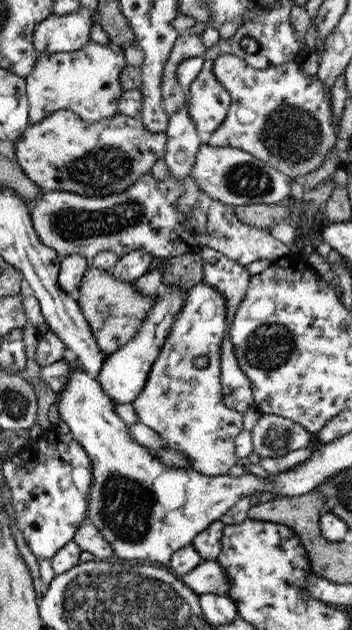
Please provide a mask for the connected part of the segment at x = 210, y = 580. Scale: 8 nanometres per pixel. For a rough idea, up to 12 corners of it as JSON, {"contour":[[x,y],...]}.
{"contour":[[216,560],[179,578],[195,594],[223,596],[229,579]]}

